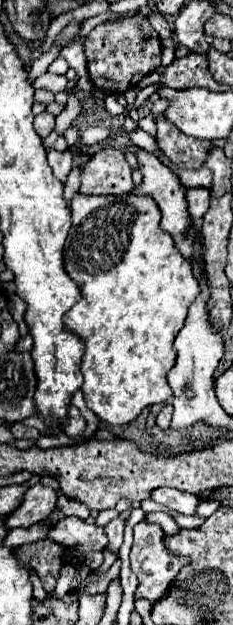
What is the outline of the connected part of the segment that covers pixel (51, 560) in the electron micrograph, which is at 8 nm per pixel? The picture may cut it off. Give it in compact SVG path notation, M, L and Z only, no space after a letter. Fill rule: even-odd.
M42 539L36 543L28 543L22 545L18 549L18 555L28 561L28 565L34 567L34 571L38 573L44 591L52 593L56 587L56 581L60 577L60 569L64 565L64 551L66 547L52 541L52 539Z

